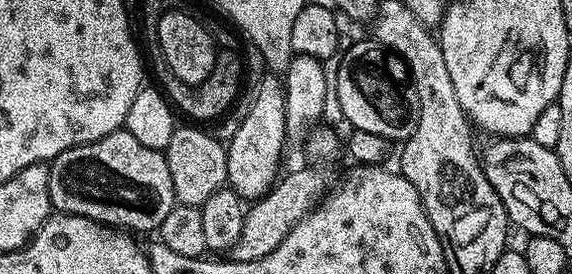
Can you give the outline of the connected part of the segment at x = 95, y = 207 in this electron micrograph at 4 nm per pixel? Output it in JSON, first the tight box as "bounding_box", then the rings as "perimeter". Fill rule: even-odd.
{"bounding_box":[48,129,177,233],"perimeter":[[[123,129],[93,143],[66,149],[66,153],[51,160],[48,172],[50,201],[62,215],[86,217],[132,233],[155,232],[166,221],[166,213],[177,206],[164,153],[141,145]]]}

